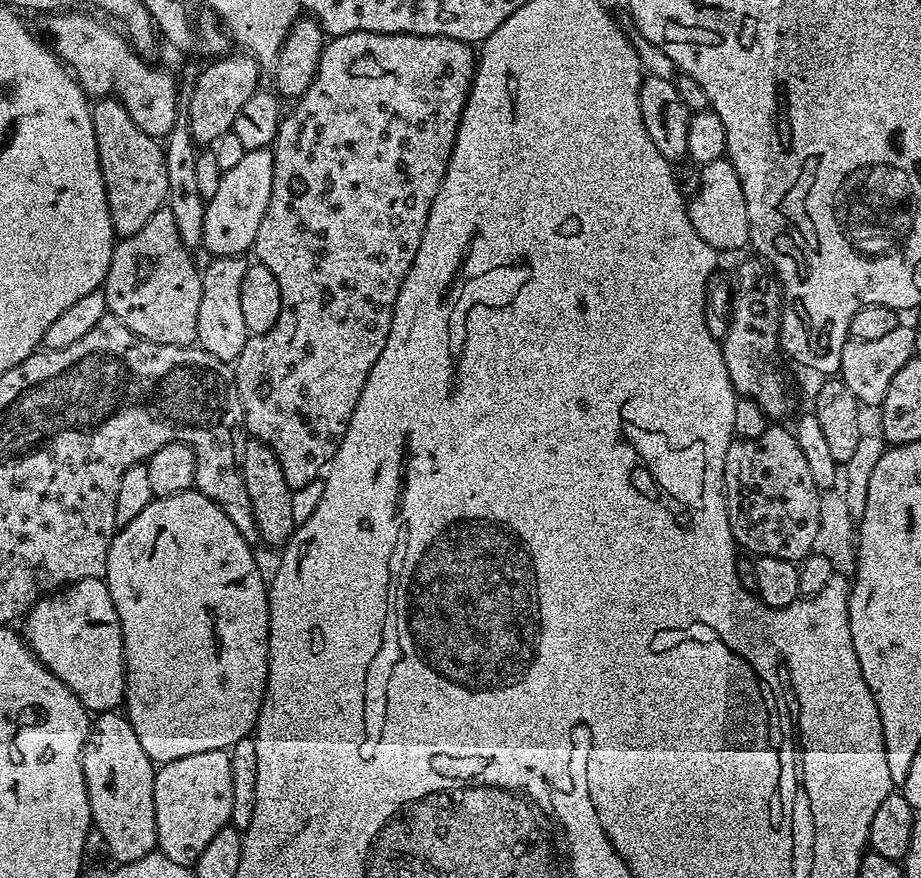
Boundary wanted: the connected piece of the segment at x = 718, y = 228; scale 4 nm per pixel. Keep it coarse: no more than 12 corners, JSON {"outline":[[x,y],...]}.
{"outline":[[728,159],[703,165],[687,201],[717,253],[748,248],[746,194]]}

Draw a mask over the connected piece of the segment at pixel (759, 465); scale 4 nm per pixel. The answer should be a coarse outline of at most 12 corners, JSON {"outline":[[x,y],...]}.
{"outline":[[793,431],[734,440],[723,463],[737,545],[798,564],[820,488]]}

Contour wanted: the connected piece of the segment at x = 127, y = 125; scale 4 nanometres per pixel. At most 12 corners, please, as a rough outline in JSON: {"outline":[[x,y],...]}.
{"outline":[[115,97],[92,104],[113,233],[167,201],[165,149]]}

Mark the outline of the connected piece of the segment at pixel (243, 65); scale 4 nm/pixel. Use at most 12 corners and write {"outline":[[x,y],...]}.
{"outline":[[225,54],[200,68],[189,110],[211,146],[258,91],[260,64]]}

